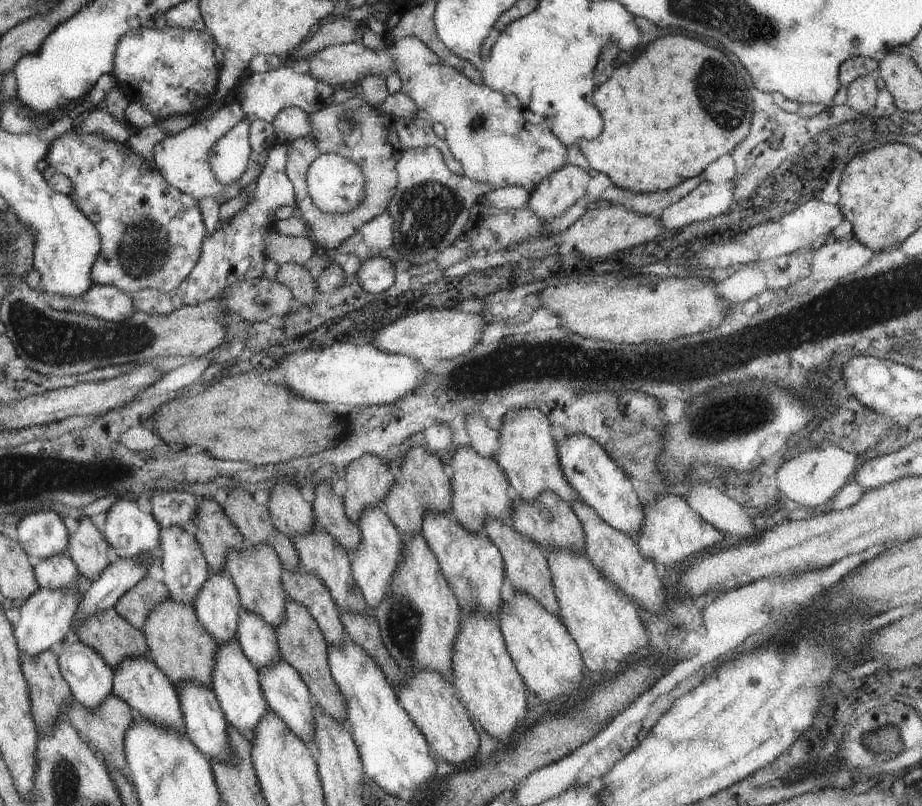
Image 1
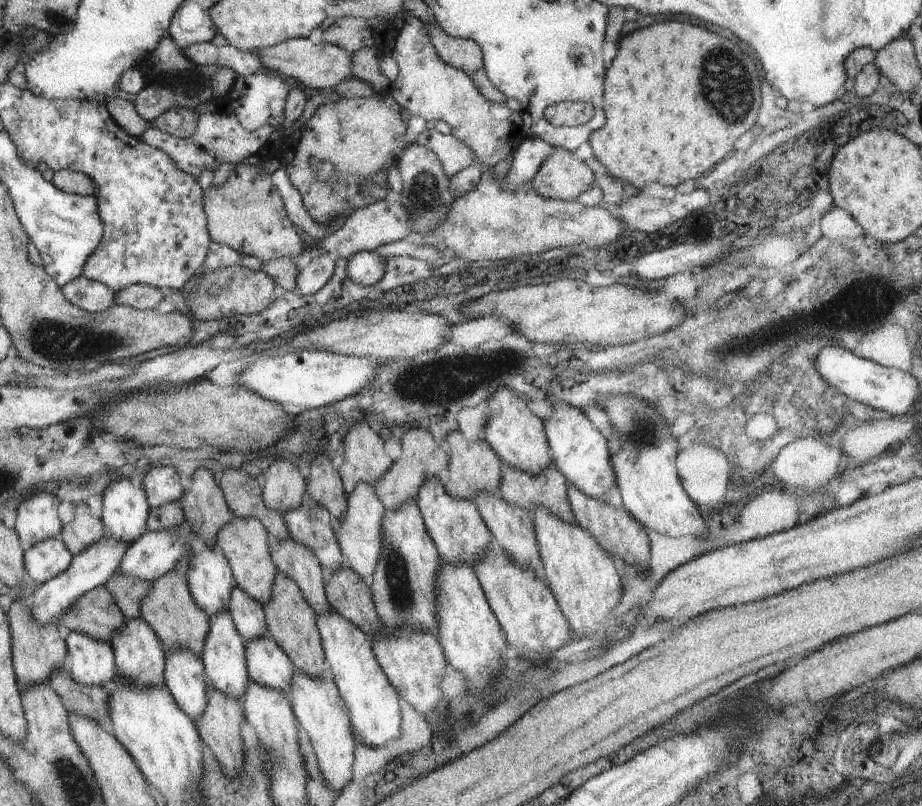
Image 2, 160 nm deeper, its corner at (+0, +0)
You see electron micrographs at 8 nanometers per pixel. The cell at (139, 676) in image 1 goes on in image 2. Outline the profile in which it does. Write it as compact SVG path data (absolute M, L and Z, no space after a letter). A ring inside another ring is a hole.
M140 616L125 617L123 627L114 631L109 643L115 654L118 675L141 685L161 685L164 677L165 648L152 627Z

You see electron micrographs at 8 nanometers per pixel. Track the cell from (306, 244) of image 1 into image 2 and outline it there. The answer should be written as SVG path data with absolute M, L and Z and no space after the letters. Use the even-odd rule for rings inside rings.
M241 164L232 169L223 184L210 185L203 191L203 211L211 240L262 261L280 257L295 261L306 246L300 242L297 227L288 220L283 200L271 184L271 174L263 165Z

